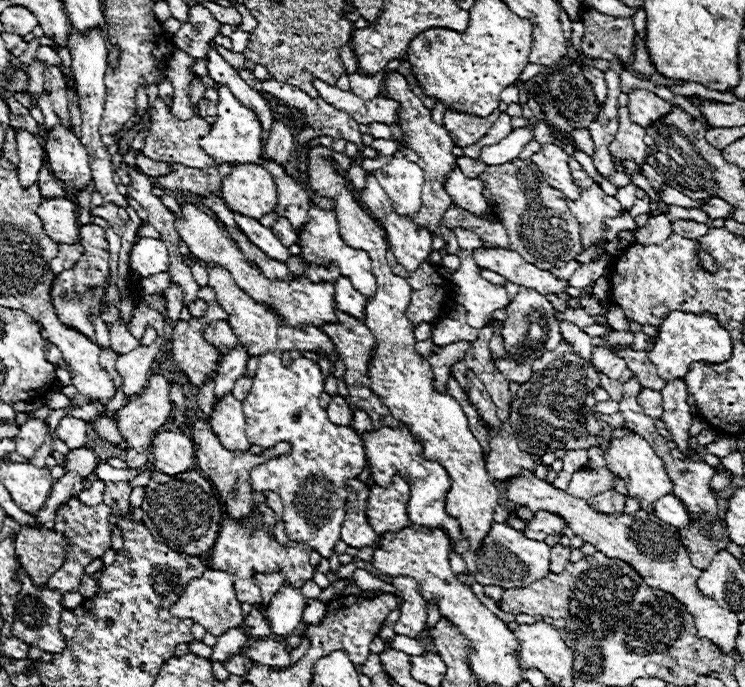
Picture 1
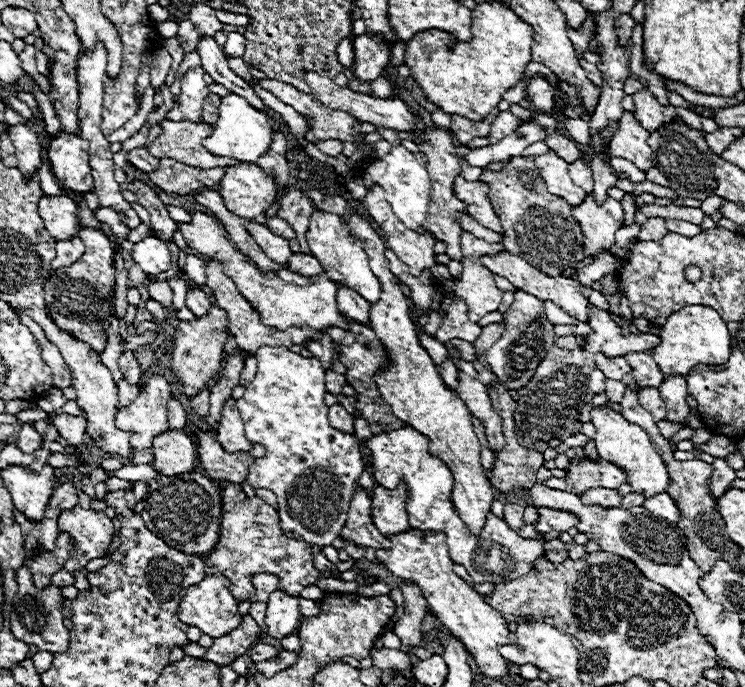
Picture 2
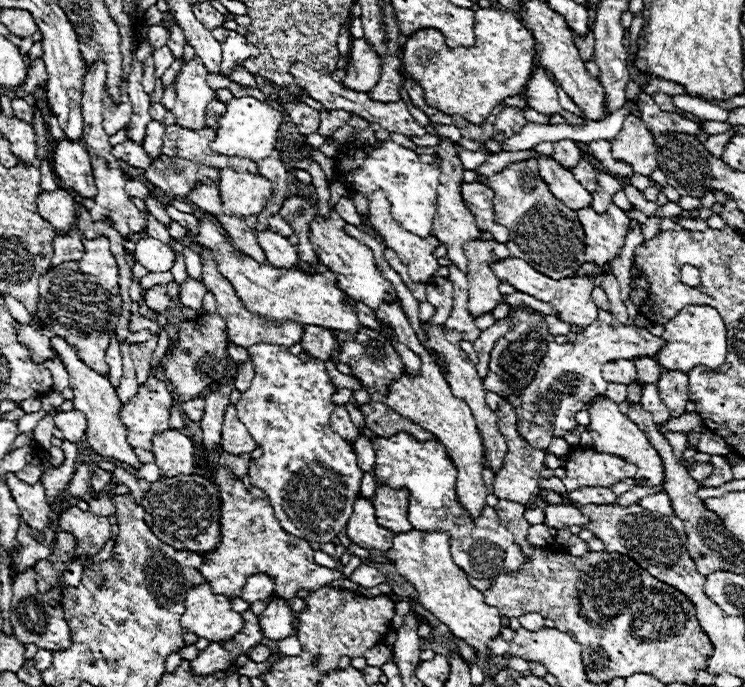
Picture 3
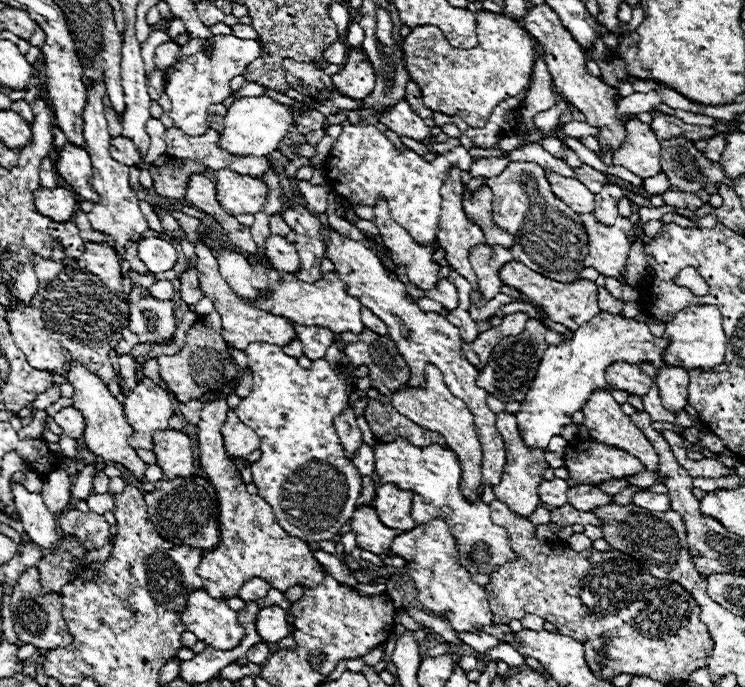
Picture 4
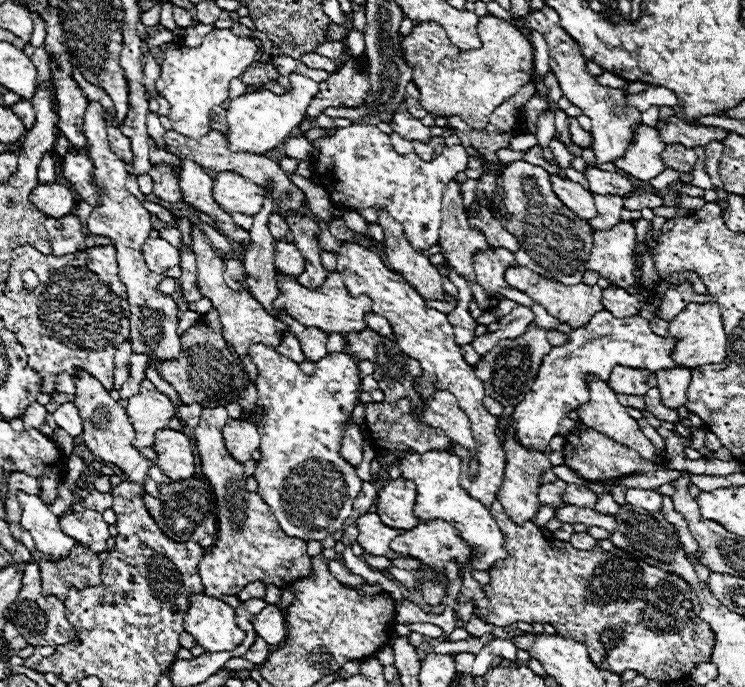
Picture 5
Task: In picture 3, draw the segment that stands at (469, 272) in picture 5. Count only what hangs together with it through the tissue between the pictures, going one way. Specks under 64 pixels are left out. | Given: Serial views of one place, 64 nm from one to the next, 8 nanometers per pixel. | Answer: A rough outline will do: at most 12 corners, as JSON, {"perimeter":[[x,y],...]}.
{"perimeter":[[440,142],[440,186],[434,236],[446,258],[468,270],[464,242],[478,226],[460,196],[456,146]]}

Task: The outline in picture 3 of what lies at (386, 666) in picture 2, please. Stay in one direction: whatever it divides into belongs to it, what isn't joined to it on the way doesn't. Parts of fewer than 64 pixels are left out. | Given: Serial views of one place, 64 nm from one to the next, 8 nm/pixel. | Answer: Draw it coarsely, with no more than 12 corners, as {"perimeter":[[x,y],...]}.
{"perimeter":[[378,644],[366,656],[368,666],[382,666],[390,656],[384,644]]}

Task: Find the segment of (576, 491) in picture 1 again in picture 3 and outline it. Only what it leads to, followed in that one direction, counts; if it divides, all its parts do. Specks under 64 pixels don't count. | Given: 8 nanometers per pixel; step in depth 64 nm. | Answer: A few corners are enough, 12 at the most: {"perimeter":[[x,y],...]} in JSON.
{"perimeter":[[594,448],[566,454],[566,490],[634,478],[636,466]]}

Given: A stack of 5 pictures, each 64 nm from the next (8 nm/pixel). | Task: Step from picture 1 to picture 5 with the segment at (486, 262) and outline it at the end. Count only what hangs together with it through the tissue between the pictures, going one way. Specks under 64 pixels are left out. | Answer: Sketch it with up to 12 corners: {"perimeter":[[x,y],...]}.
{"perimeter":[[522,266],[506,282],[572,328],[604,310],[600,286],[564,286]]}

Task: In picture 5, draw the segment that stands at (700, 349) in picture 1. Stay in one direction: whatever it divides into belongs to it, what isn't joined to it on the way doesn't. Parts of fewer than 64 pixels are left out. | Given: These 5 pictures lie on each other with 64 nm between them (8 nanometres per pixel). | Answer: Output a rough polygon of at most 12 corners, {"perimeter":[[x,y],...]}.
{"perimeter":[[690,302],[668,328],[684,368],[722,364],[726,332],[716,302]]}

